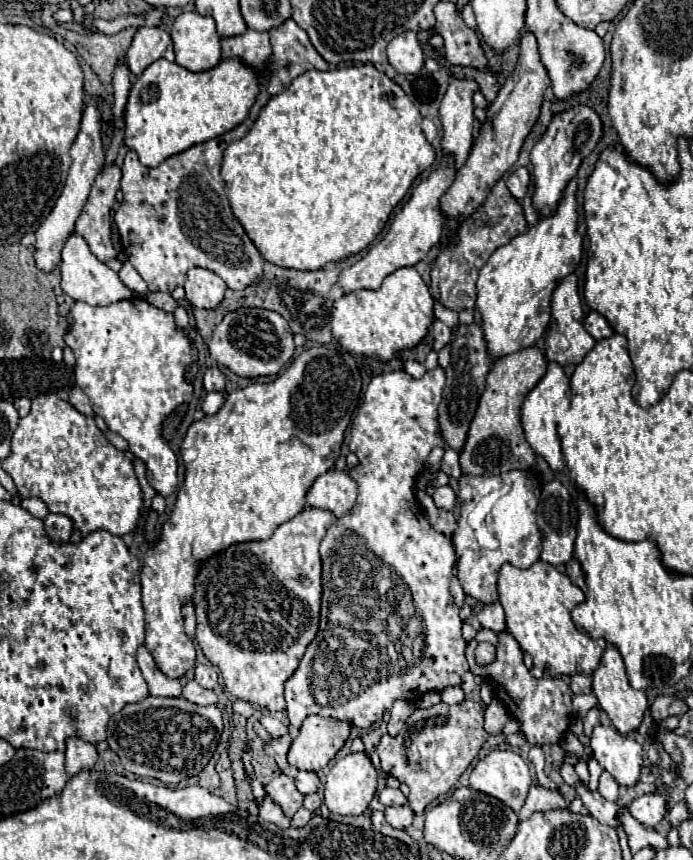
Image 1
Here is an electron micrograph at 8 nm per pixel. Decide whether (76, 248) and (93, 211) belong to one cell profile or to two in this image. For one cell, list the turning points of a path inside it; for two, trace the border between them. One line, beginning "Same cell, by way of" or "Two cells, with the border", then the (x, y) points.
Two cells, with the border (75, 232), (84, 238), (84, 241), (86, 241), (86, 243), (90, 246), (90, 251), (100, 261), (102, 261), (102, 263), (107, 264)

